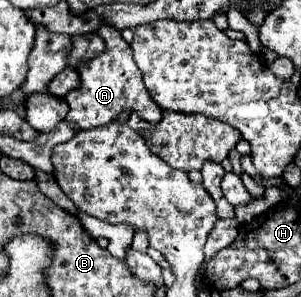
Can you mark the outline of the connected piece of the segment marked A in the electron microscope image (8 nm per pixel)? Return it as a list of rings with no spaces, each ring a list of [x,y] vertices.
[[[101,23],[95,31],[105,41],[105,51],[97,53],[91,59],[85,59],[77,71],[79,71],[79,87],[75,91],[69,91],[65,95],[65,101],[69,103],[69,121],[75,121],[79,129],[93,129],[109,123],[115,119],[123,109],[131,109],[141,113],[141,117],[149,123],[157,123],[161,119],[161,107],[151,99],[149,91],[143,85],[141,71],[133,61],[133,53],[129,43],[121,37],[121,31],[113,25]]]

